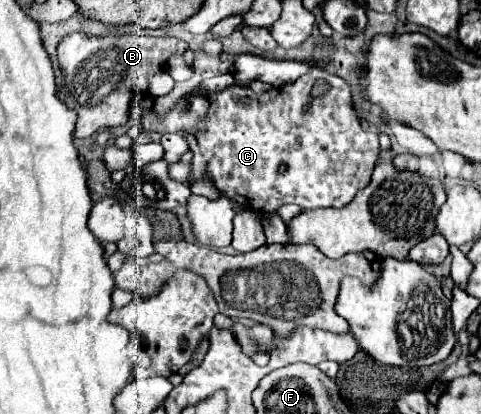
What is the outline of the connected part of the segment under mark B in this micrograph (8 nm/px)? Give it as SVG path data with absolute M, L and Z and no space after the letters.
M84 32L68 34L58 44L58 62L64 74L60 100L76 110L76 138L92 138L106 128L120 128L128 122L130 110L138 98L148 94L148 76L162 72L174 52L184 52L186 42L172 36L88 36Z

